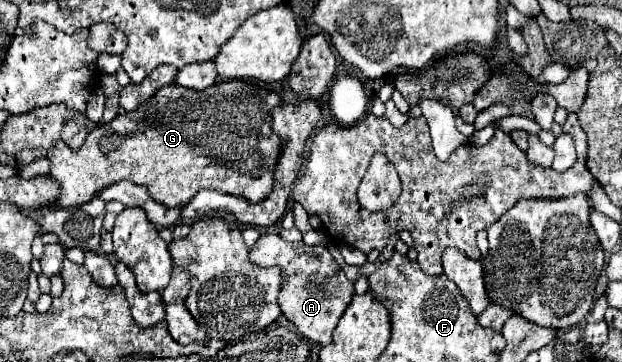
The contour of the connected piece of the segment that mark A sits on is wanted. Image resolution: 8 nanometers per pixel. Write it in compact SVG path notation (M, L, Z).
M263 234L249 252L257 266L281 268L281 310L297 326L297 330L317 346L331 344L331 334L353 298L353 282L347 280L341 266L325 246L307 246L303 242L287 242L279 234Z

